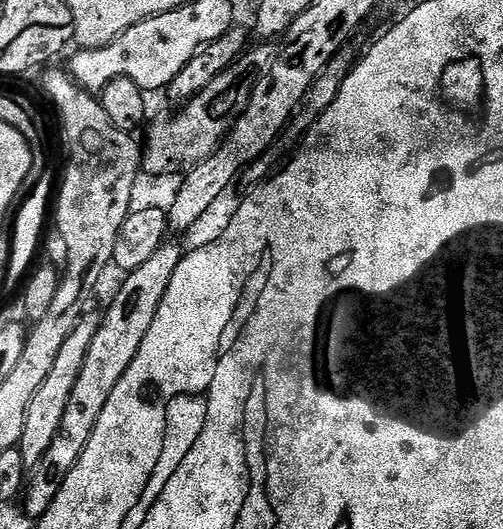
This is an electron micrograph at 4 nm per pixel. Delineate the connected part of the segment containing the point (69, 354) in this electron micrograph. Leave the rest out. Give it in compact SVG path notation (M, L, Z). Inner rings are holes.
M86 313L82 316L74 329L74 333L70 333L70 337L66 337L66 342L62 344L62 350L58 353L58 358L54 361L50 374L46 376L46 381L42 381L42 389L38 389L38 393L34 393L34 401L30 401L30 409L26 417L26 429L22 429L19 446L22 457L29 465L40 462L40 458L50 449L50 445L62 425L62 417L66 414L70 395L74 393L74 385L77 384L79 374L82 373L90 343L94 341L94 335L98 333L100 328L101 316L92 314Z

